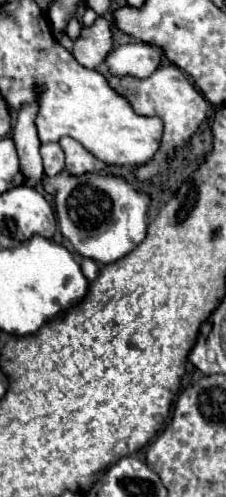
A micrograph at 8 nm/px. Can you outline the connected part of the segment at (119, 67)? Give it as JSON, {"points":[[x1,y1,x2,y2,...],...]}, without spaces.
{"points":[[133,42,119,46,115,52,107,56,109,72,117,76,137,76,147,78,161,66,163,50,159,46,147,42]]}

